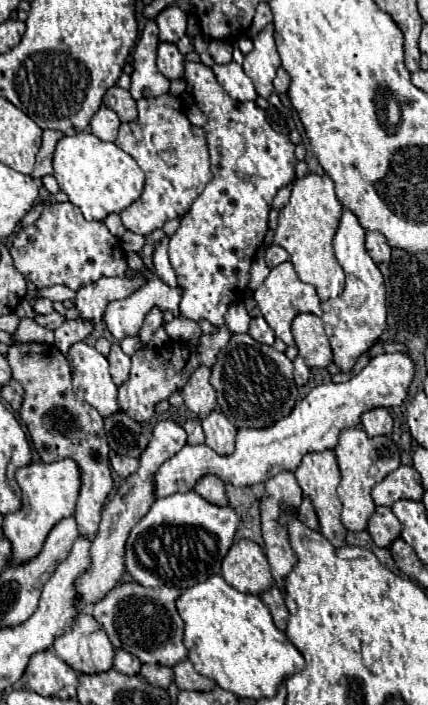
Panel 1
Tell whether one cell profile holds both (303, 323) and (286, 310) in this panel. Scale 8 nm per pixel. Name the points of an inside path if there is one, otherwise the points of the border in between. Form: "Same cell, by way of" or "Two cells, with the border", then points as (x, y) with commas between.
Two cells, with the border (295, 344), (295, 340), (291, 331), (291, 325), (294, 321), (294, 318), (301, 313), (312, 313), (320, 317)

